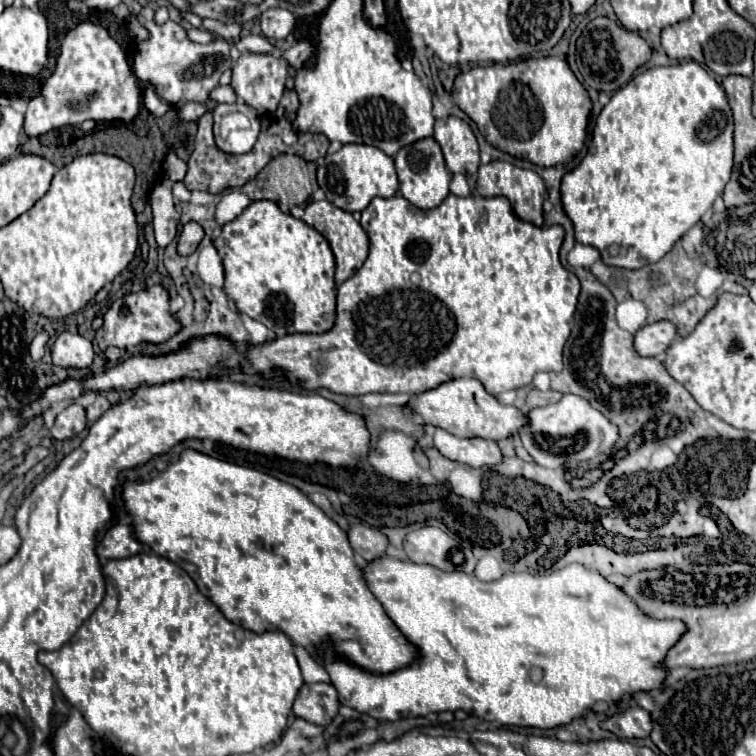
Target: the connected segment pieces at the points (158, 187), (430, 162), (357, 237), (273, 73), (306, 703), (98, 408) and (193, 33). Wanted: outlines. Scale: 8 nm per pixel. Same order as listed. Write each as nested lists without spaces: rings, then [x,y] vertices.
[[[163,178],[155,184],[155,188],[151,192],[151,210],[153,210],[155,240],[161,248],[165,248],[177,236],[177,232],[179,232],[177,228],[179,228],[179,220],[181,220],[181,214],[177,212],[175,204],[173,204],[169,178]]]
[[[435,138],[419,140],[407,148],[401,148],[395,156],[395,168],[399,174],[399,192],[403,198],[407,198],[413,206],[421,210],[431,210],[437,208],[447,196],[449,196],[449,182],[451,182],[451,172],[445,166],[443,154]]]
[[[321,200],[321,202],[311,202],[305,208],[303,220],[329,240],[329,246],[331,246],[331,250],[335,254],[335,262],[337,262],[337,270],[335,270],[337,286],[343,284],[347,278],[351,278],[363,266],[363,262],[367,258],[367,252],[369,252],[369,238],[363,232],[363,228],[359,226],[359,222],[349,212],[337,208],[329,200]]]
[[[243,54],[233,66],[231,88],[235,90],[239,100],[243,100],[245,104],[251,104],[253,108],[259,108],[259,112],[275,112],[279,106],[279,100],[285,92],[285,78],[289,74],[295,74],[295,70],[289,68],[281,56],[275,56],[275,54]]]
[[[303,684],[293,704],[293,714],[317,726],[329,726],[337,716],[339,700],[331,684]]]
[[[97,396],[97,400],[87,408],[87,418],[89,418],[89,422],[95,422],[107,408],[111,408],[109,400],[107,400],[105,396]]]
[[[191,28],[190,30],[187,31],[188,38],[197,43],[202,43],[206,44],[209,43],[213,39],[213,35],[206,31],[206,30],[201,30],[197,28]]]

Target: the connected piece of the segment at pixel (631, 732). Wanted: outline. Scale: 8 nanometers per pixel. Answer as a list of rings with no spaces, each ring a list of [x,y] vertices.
[[[639,706],[629,708],[625,714],[615,714],[601,722],[603,728],[619,736],[621,740],[631,740],[631,738],[649,738],[653,724],[651,724],[651,714]]]

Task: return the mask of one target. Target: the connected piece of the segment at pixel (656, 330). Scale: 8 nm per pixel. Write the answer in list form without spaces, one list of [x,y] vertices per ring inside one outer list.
[[[653,322],[635,332],[635,350],[641,356],[663,356],[675,338],[677,326],[673,322]]]

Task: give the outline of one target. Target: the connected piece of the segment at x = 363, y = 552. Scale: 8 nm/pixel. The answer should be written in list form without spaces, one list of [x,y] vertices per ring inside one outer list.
[[[353,524],[349,528],[347,536],[349,536],[349,542],[351,542],[357,558],[367,564],[383,558],[385,550],[389,546],[389,540],[385,534],[381,534],[379,530],[373,530],[369,526],[363,526],[363,524]]]

